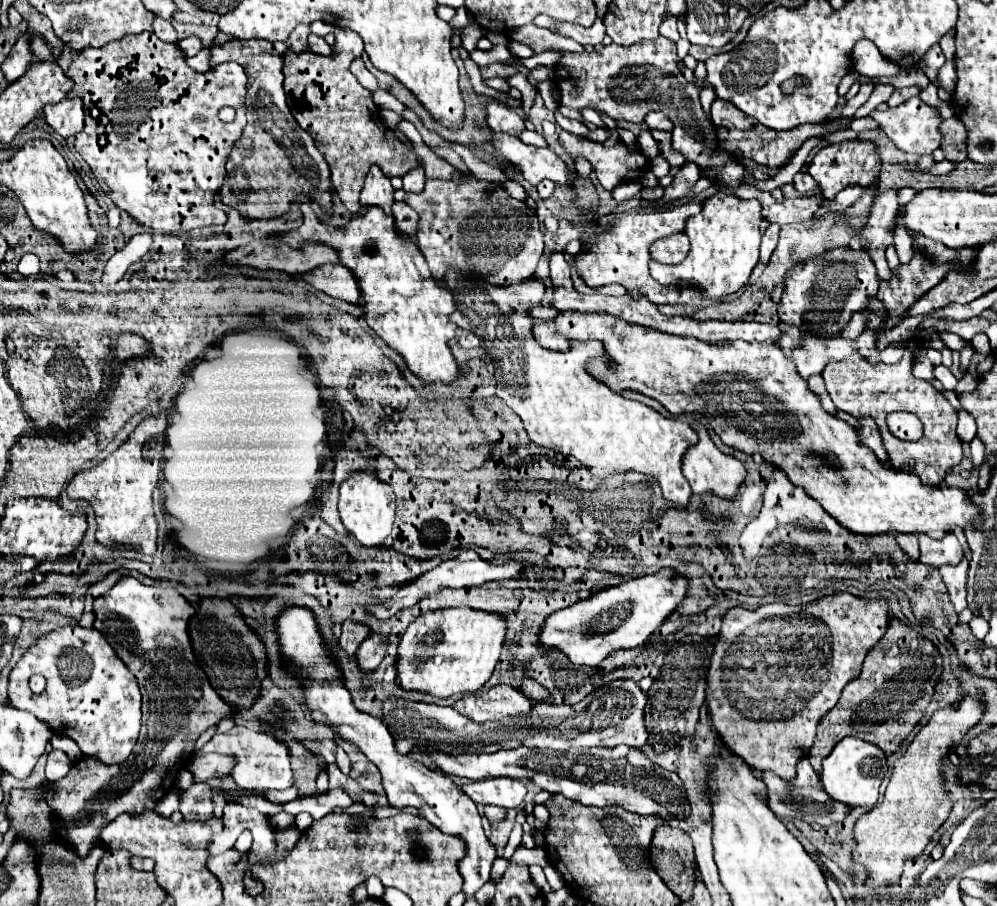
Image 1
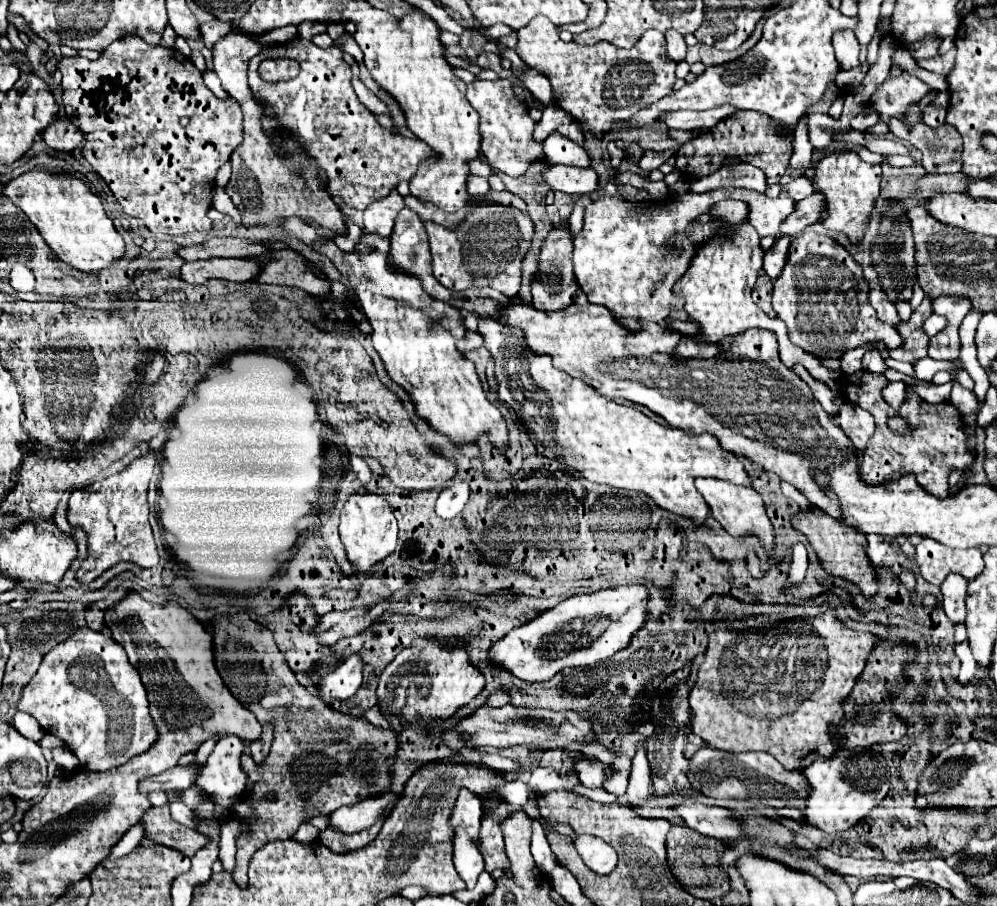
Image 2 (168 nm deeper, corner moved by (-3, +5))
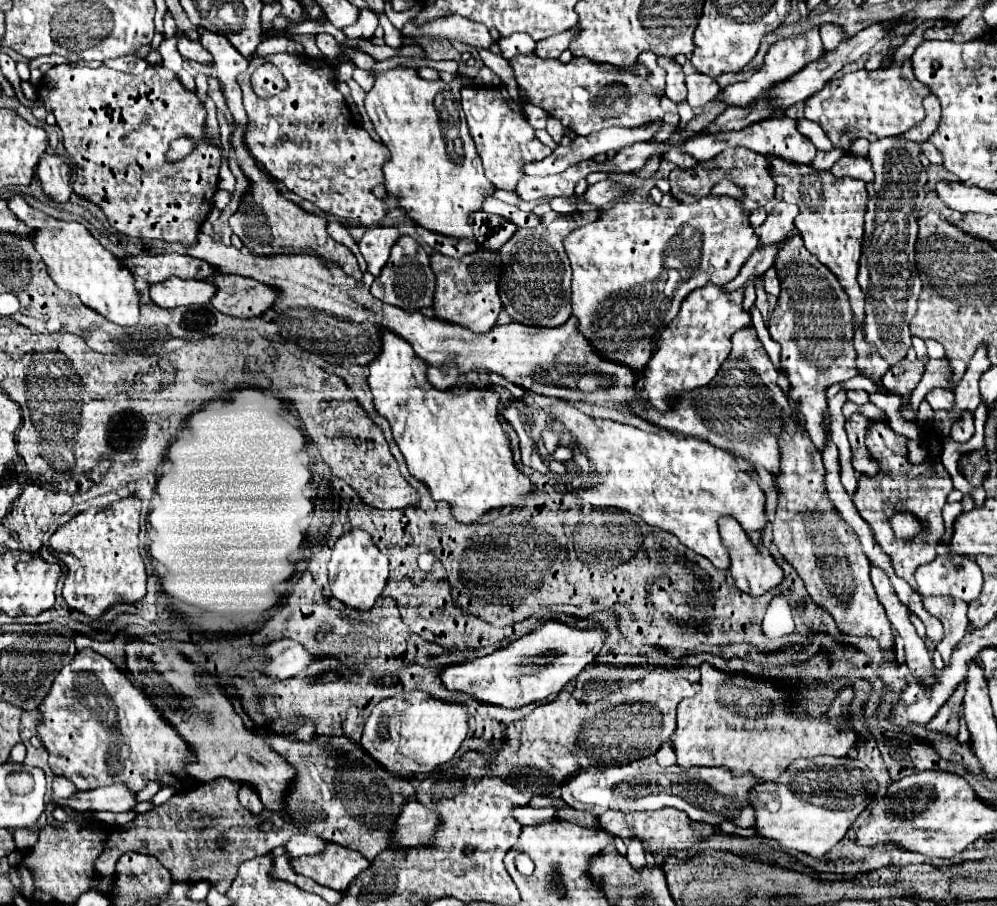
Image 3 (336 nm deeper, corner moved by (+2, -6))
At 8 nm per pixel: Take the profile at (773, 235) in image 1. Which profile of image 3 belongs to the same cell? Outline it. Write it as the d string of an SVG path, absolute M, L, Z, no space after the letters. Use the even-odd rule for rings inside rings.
M770 268L766 274L764 274L764 288L768 294L772 296L778 296L780 294L780 282L778 282L778 276L776 276L776 270Z

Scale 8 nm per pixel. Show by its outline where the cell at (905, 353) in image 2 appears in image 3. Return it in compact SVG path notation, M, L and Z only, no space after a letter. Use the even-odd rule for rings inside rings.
M918 362L918 368L906 368L906 366L898 366L898 368L890 368L884 376L882 376L882 388L886 394L896 394L902 398L902 406L908 404L916 384L920 382L920 376L924 374L922 364Z

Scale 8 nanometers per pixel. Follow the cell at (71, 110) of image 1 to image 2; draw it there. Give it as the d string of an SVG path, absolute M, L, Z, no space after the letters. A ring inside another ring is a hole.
M65 115L65 117L55 117L53 123L45 129L43 139L49 147L53 149L61 149L61 151L73 151L81 139L83 133L81 129L73 123L73 117Z

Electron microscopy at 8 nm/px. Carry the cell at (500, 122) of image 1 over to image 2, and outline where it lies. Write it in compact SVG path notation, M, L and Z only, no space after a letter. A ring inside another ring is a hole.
M507 79L469 83L467 99L481 117L481 121L479 121L481 123L479 131L483 137L481 151L485 153L485 157L489 159L489 163L493 167L497 167L499 171L503 171L511 177L519 177L527 171L527 165L531 161L541 159L543 147L533 141L535 121L529 117L527 105L523 105L511 91L511 83Z

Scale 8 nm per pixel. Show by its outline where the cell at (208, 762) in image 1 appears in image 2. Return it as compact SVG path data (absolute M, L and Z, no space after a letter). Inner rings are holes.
M203 763L201 765L185 765L185 767L173 767L165 773L161 773L159 777L153 777L153 779L147 779L141 783L141 791L145 793L151 793L151 791L173 791L173 789L187 789L187 787L193 787L195 779L199 777L199 769L203 769Z

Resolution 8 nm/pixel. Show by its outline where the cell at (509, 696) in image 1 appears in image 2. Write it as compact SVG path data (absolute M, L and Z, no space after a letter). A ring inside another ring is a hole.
M497 689L495 693L491 693L489 697L487 697L487 705L491 705L491 707L503 707L503 705L507 705L511 701L511 695L509 695L509 691L505 691L505 689Z

